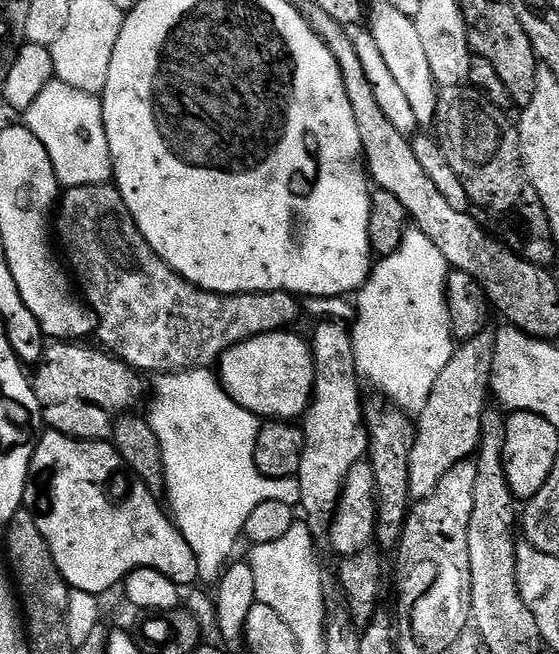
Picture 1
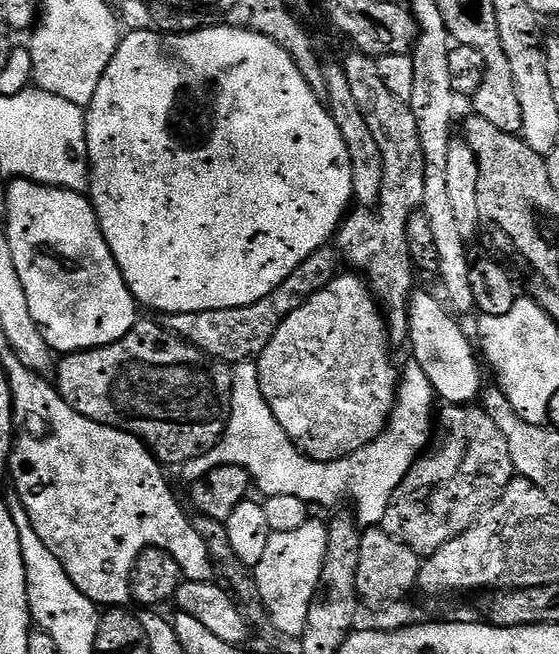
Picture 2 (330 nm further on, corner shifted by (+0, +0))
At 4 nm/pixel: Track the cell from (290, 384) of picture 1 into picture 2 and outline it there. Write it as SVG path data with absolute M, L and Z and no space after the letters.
M338 274L335 276L322 291L314 294L305 304L298 306L298 310L294 310L294 314L290 314L285 318L282 326L278 326L278 330L274 330L274 338L270 338L266 350L262 350L262 354L255 361L260 389L270 406L270 410L274 414L274 418L278 418L282 430L286 430L286 434L292 439L292 443L305 456L309 456L311 460L340 460L344 456L354 454L362 446L366 446L374 438L380 436L384 427L388 425L388 417L392 414L392 408L396 405L398 368L392 365L392 360L388 357L390 345L384 331L384 317L381 316L380 309L376 307L376 300L372 297L372 292L363 279L356 274L344 275Z

